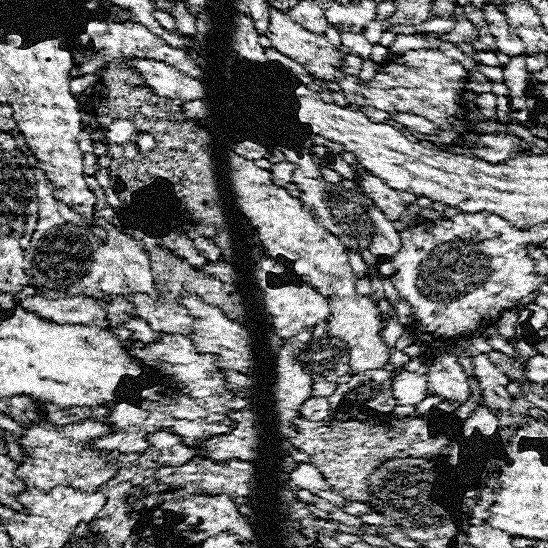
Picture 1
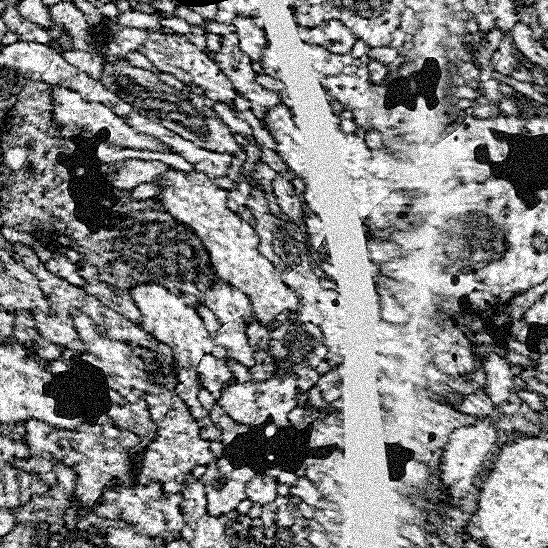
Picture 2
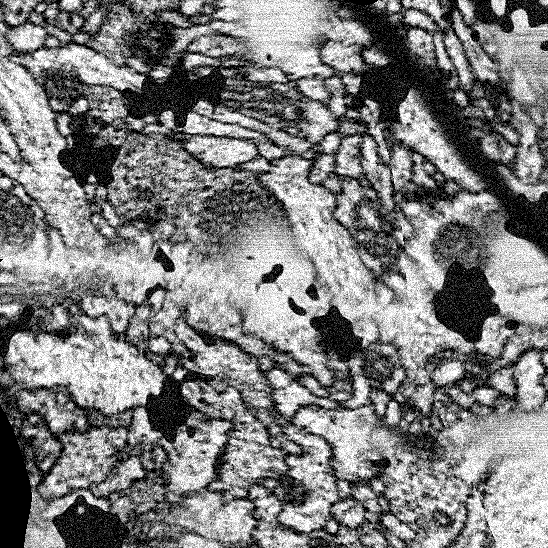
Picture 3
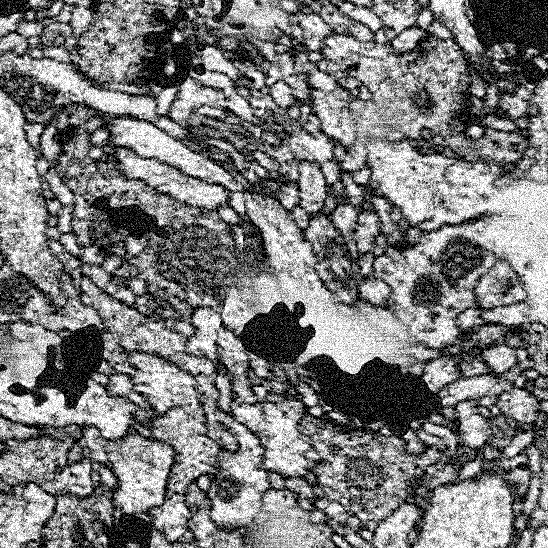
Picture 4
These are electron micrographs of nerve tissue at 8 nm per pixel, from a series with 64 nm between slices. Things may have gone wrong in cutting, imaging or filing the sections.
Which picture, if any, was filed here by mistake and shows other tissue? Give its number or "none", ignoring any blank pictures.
none

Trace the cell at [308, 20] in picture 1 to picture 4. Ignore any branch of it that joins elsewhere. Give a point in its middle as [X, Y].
[338, 22]

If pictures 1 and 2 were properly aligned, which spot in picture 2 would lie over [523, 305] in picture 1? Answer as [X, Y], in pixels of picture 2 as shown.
[539, 290]

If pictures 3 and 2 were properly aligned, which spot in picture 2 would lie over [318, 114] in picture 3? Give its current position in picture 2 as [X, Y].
[232, 141]

